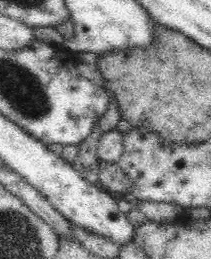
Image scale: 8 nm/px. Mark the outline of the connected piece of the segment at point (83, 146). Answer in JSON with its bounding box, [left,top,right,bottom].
[72,124,102,184]

